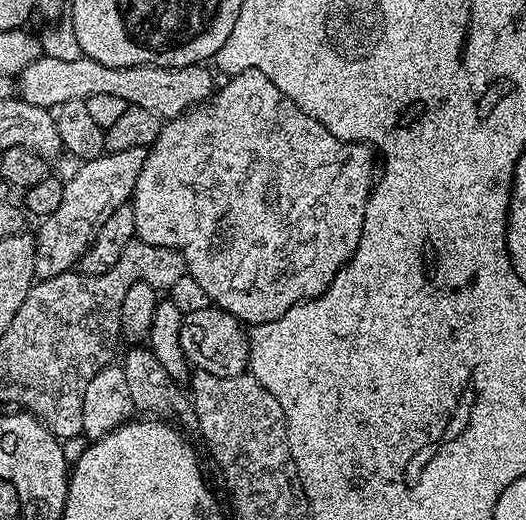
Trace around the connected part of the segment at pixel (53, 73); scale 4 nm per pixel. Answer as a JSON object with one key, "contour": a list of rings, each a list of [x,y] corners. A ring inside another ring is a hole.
{"contour":[[[43,55],[35,63],[31,63],[19,74],[19,97],[20,100],[38,105],[47,110],[67,103],[68,101],[85,101],[91,95],[115,95],[123,99],[126,106],[141,110],[142,114],[153,113],[159,119],[172,119],[188,113],[190,109],[196,109],[208,102],[214,96],[215,84],[213,85],[212,68],[204,64],[182,65],[177,69],[164,69],[161,63],[151,65],[136,65],[135,67],[107,67],[95,59],[82,55],[79,59],[55,59],[52,55]]]}

